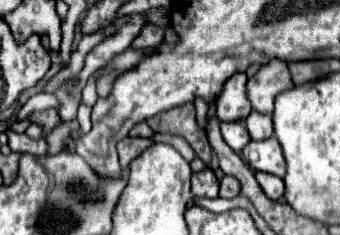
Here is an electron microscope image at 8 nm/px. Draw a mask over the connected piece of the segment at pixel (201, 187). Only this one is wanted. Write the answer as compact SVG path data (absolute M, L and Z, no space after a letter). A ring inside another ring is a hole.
M210 168L192 174L192 194L194 196L218 198L218 186L220 186L218 178L216 178L216 174Z

